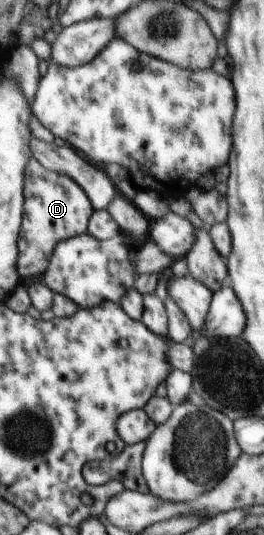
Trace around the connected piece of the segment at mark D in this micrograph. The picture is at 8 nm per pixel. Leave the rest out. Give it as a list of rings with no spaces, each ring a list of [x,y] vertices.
[[[36,158],[30,163],[30,175],[26,175],[26,223],[21,225],[22,239],[18,239],[18,271],[28,282],[40,279],[49,269],[58,243],[89,230],[92,205],[88,196],[72,177],[46,169]]]

